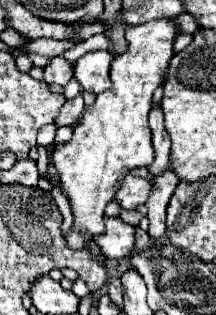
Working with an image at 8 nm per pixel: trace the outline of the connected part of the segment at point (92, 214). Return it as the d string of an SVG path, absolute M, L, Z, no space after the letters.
M168 18L128 26L128 48L118 54L110 66L112 88L98 94L96 102L84 110L82 120L74 128L72 140L68 144L56 146L52 152L52 162L60 172L62 190L70 200L74 216L72 228L64 240L74 250L86 248L88 242L104 234L106 204L116 196L114 192L120 188L120 180L124 180L126 172L136 166L150 166L154 160L148 112L152 106L154 90L166 80L178 32L180 26Z

